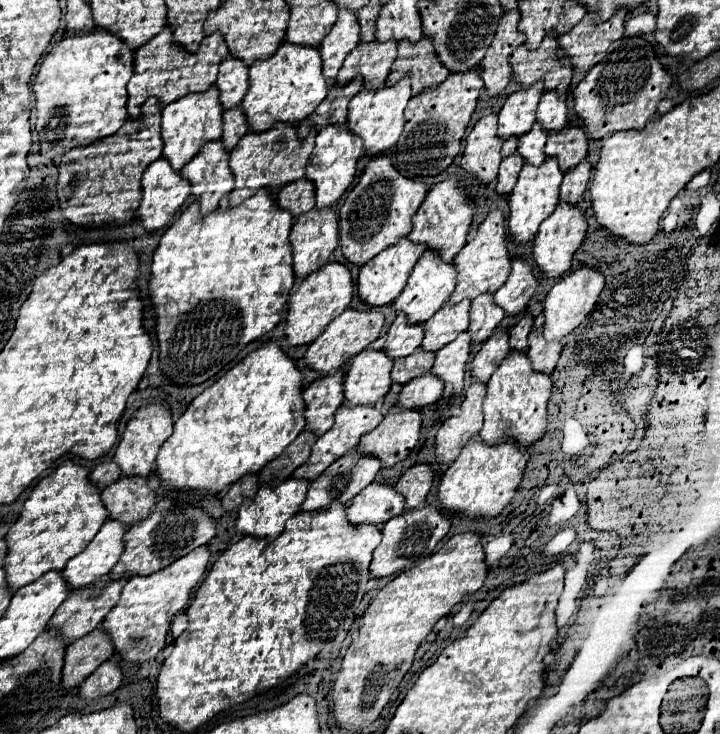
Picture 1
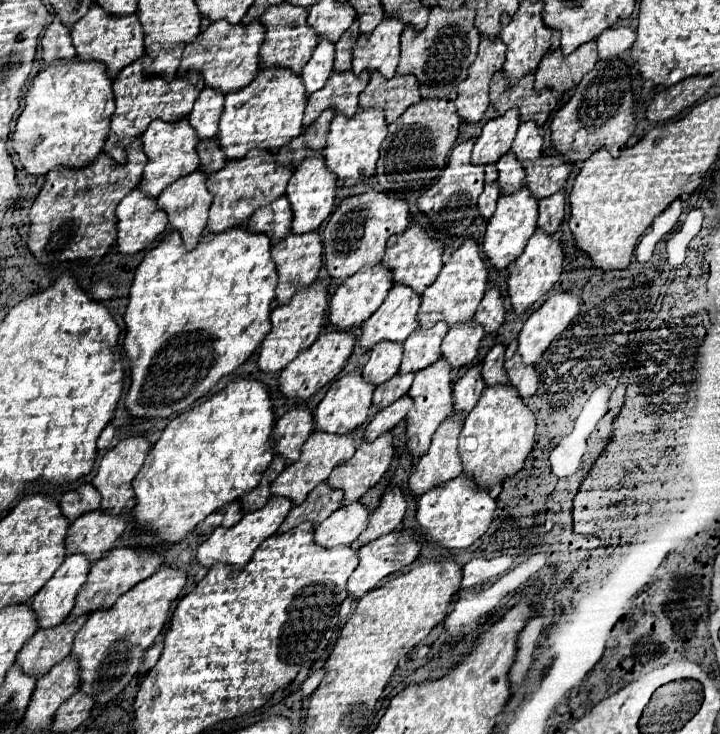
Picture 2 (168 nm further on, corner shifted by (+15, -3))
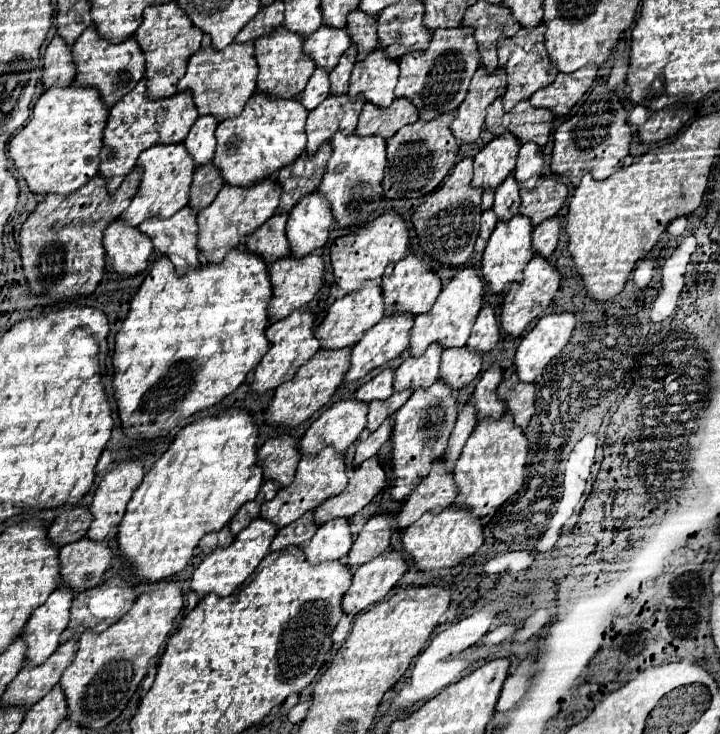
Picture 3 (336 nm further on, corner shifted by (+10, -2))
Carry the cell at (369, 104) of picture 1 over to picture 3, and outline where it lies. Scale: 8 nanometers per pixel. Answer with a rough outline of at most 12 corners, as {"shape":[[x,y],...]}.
{"shape":[[338,130],[318,186],[342,228],[382,200],[386,140]]}

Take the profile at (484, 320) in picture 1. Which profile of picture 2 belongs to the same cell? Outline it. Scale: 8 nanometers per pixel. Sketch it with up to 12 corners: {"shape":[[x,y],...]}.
{"shape":[[475,321],[451,327],[441,355],[451,369],[473,363],[483,337]]}

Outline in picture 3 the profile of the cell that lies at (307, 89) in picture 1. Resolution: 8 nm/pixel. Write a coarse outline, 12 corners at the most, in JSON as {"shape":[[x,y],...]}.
{"shape":[[256,92],[216,128],[212,162],[250,186],[304,154],[296,96]]}

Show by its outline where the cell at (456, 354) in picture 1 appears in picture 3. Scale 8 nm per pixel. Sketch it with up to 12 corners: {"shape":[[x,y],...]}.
{"shape":[[452,386],[416,388],[394,414],[392,498],[404,500],[444,454]]}

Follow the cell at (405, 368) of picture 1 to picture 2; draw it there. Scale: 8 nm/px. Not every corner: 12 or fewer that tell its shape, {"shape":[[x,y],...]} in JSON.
{"shape":[[397,373],[375,387],[373,405],[385,409],[401,399],[413,381],[413,373]]}

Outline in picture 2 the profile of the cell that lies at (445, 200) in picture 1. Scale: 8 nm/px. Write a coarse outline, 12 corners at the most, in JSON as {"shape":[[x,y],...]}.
{"shape":[[411,225],[387,243],[393,283],[423,295],[443,267],[443,247]]}

